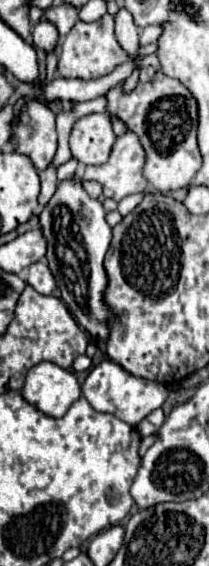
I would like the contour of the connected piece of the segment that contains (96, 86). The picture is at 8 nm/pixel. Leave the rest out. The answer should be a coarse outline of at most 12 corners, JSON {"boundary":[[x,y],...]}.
{"boundary":[[135,64],[117,66],[99,80],[53,80],[45,100],[85,102],[131,76]]}

